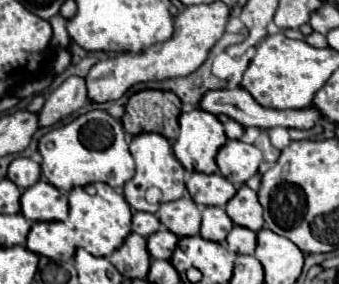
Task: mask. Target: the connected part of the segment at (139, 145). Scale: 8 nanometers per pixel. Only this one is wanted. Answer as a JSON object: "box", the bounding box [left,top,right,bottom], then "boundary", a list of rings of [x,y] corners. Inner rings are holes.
{"box":[123,132,185,214],"boundary":[[[143,132],[143,134],[133,136],[131,154],[135,158],[137,172],[125,184],[123,196],[125,196],[125,200],[129,202],[129,206],[133,210],[143,210],[143,212],[151,212],[151,214],[157,212],[159,204],[149,204],[145,200],[145,190],[151,188],[151,186],[157,186],[163,192],[163,202],[179,200],[183,196],[183,192],[185,192],[185,168],[179,164],[179,160],[175,160],[173,148],[171,148],[171,144],[165,136],[159,136],[159,134],[153,134],[153,132]]]}

